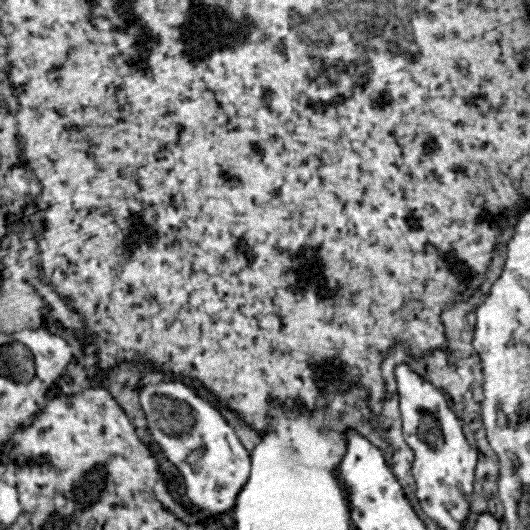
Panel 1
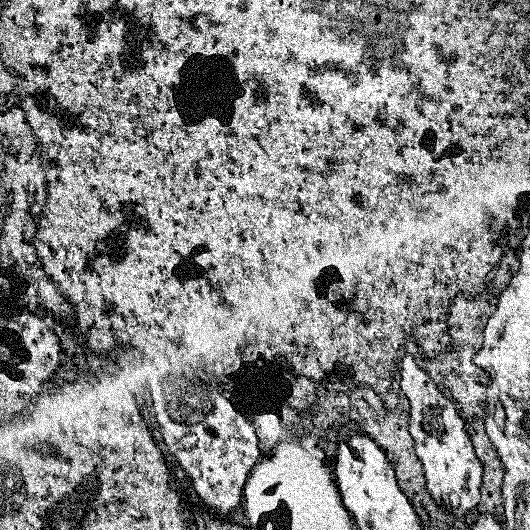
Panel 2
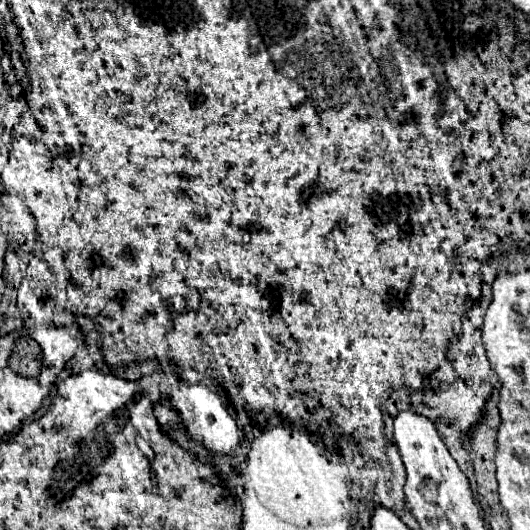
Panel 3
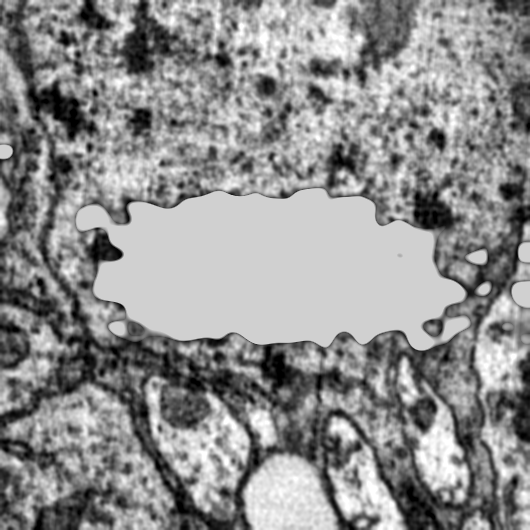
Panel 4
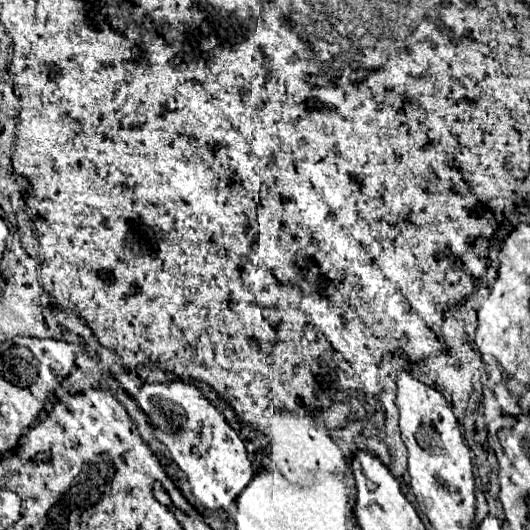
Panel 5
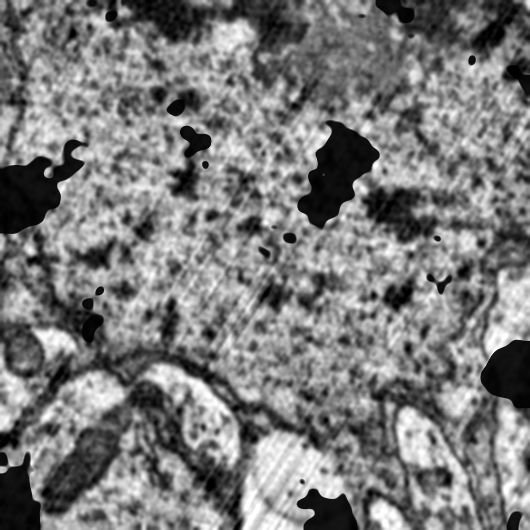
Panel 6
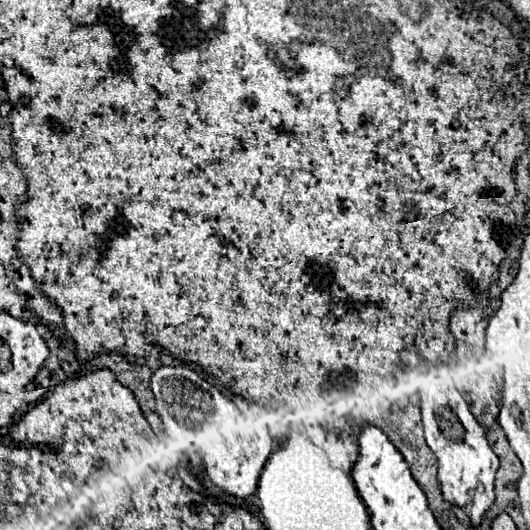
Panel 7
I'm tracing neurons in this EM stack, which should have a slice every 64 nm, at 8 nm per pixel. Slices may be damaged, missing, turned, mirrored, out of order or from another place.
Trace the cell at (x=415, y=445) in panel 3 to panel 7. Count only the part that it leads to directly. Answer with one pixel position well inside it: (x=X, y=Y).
(x=467, y=464)

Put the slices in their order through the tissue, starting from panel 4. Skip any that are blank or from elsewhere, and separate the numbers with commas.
4, 2, 7, 1, 5, 6, 3

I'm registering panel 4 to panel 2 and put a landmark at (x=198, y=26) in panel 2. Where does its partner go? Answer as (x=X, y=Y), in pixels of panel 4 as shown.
(x=205, y=23)

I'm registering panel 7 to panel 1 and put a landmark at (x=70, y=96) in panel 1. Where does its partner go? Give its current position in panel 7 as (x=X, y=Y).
(x=48, y=88)

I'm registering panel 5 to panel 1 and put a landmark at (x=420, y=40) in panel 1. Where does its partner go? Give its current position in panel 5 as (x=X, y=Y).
(x=419, y=38)

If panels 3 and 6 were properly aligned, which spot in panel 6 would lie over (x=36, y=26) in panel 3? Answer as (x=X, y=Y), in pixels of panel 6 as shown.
(x=36, y=26)

